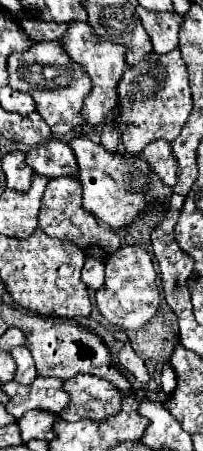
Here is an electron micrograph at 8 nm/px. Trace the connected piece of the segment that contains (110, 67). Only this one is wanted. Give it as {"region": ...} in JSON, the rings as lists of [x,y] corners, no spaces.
{"region":[[[70,23],[68,33],[62,37],[62,45],[66,47],[68,55],[84,65],[84,69],[88,69],[88,75],[92,79],[92,93],[86,97],[84,101],[84,119],[88,125],[100,125],[102,119],[108,115],[108,111],[112,109],[112,105],[116,103],[116,85],[124,73],[124,65],[126,65],[126,45],[102,39],[94,33],[94,29],[88,23]]]}

